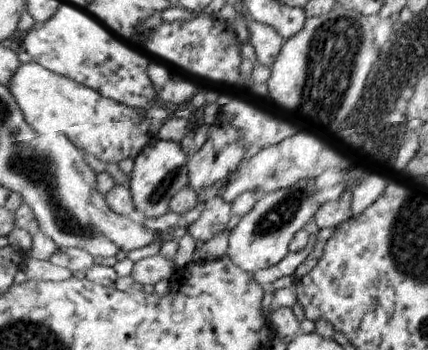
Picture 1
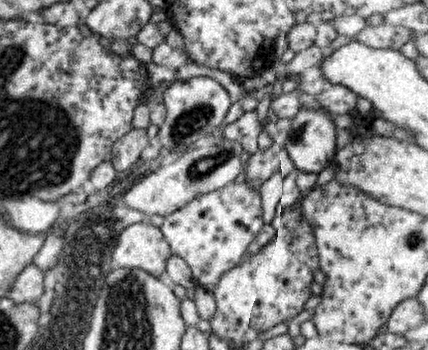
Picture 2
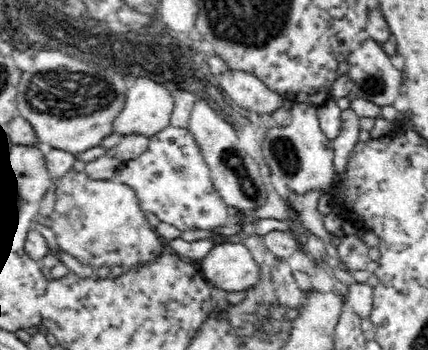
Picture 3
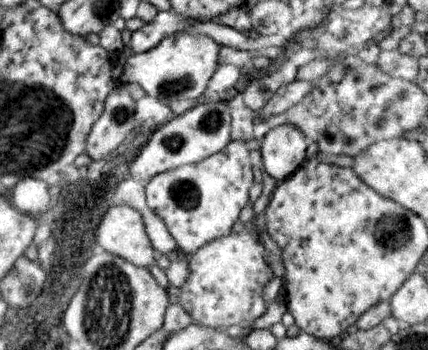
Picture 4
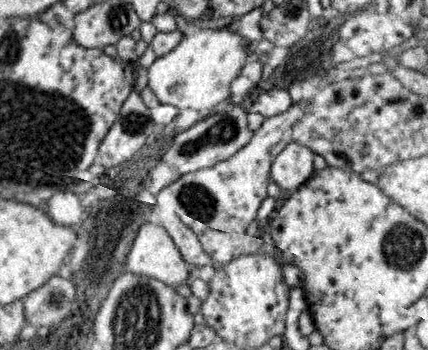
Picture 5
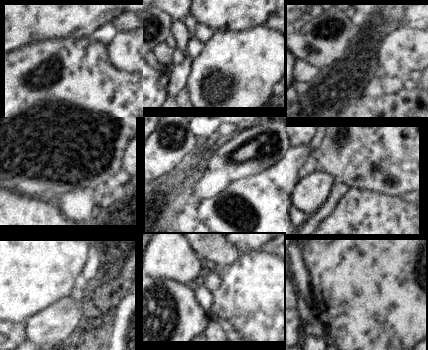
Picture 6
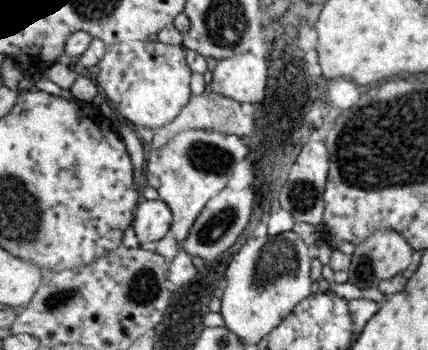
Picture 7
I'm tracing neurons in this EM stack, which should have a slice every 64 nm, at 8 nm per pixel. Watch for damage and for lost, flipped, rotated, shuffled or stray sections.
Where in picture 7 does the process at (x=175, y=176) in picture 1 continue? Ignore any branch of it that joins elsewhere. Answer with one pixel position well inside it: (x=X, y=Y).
(x=152, y=221)

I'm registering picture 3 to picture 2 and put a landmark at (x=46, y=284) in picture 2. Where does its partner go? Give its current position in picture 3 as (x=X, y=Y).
(x=109, y=14)

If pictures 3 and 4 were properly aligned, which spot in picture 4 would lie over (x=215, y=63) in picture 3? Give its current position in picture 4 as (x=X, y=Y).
(x=80, y=159)

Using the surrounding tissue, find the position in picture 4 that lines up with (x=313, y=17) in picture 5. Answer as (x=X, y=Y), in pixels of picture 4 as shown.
(x=297, y=4)

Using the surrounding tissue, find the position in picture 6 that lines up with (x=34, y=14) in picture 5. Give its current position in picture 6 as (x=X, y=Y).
(x=75, y=32)

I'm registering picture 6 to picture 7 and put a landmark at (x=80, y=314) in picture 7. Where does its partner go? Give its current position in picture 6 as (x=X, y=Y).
(x=414, y=143)

